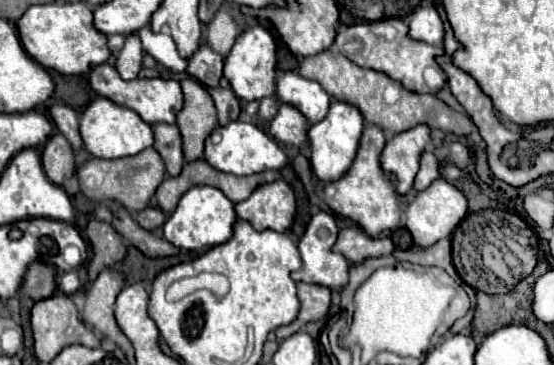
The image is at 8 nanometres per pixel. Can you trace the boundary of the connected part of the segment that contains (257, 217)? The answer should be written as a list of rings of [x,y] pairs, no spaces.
[[[284,179],[260,185],[254,193],[234,205],[238,219],[248,221],[254,229],[286,231],[292,225],[296,199],[290,185]]]

